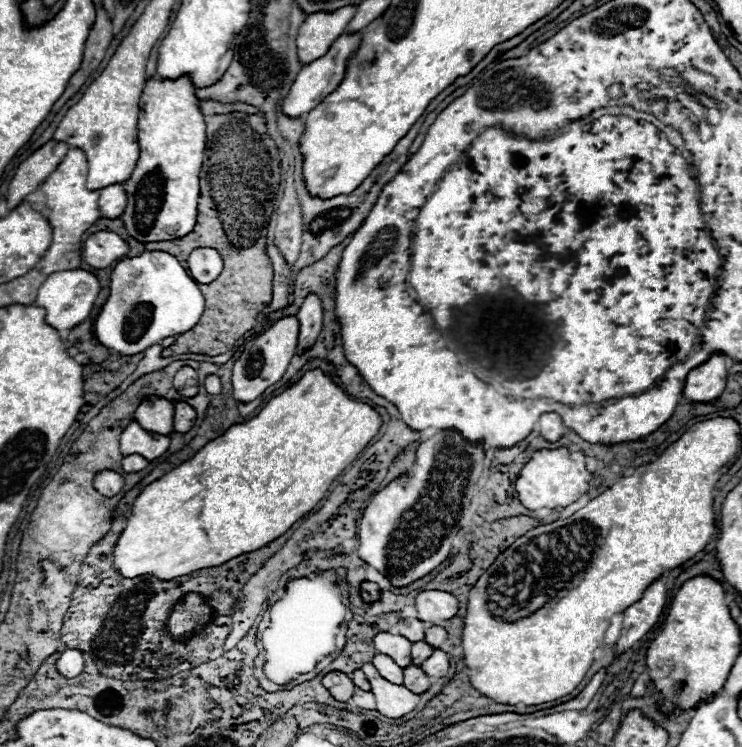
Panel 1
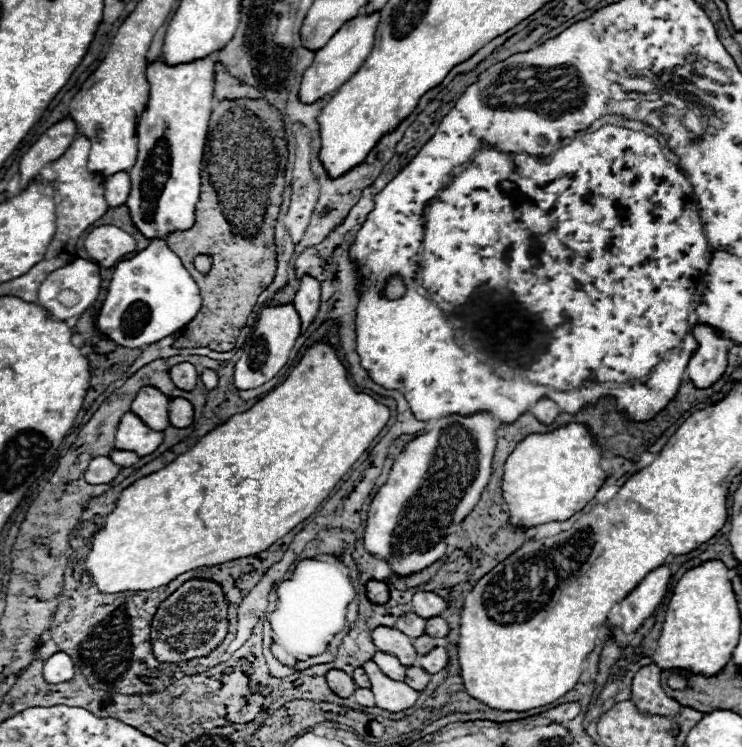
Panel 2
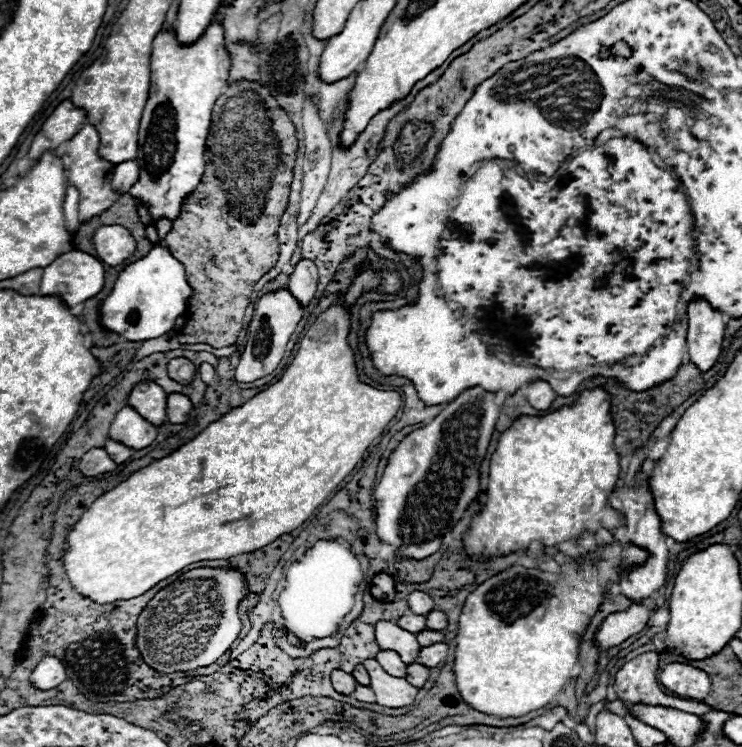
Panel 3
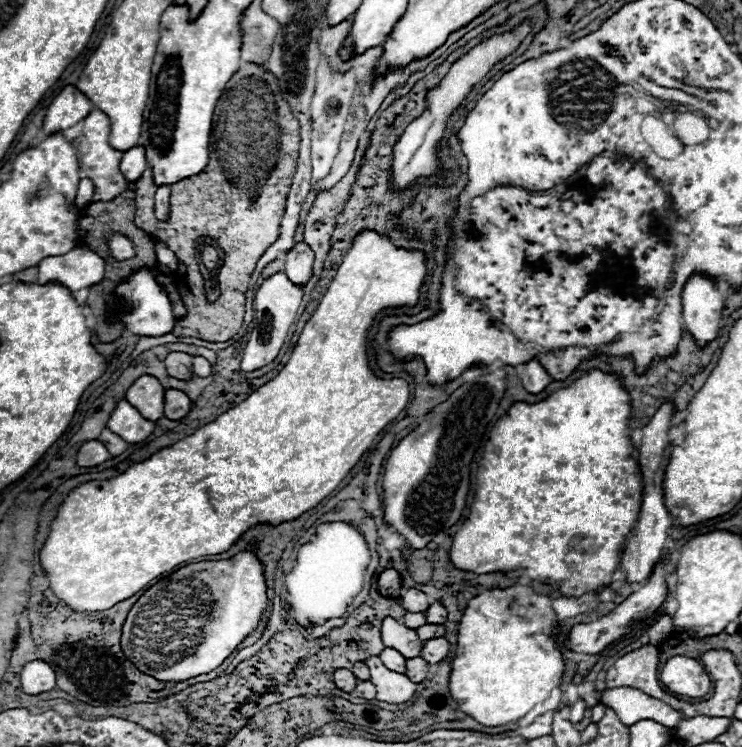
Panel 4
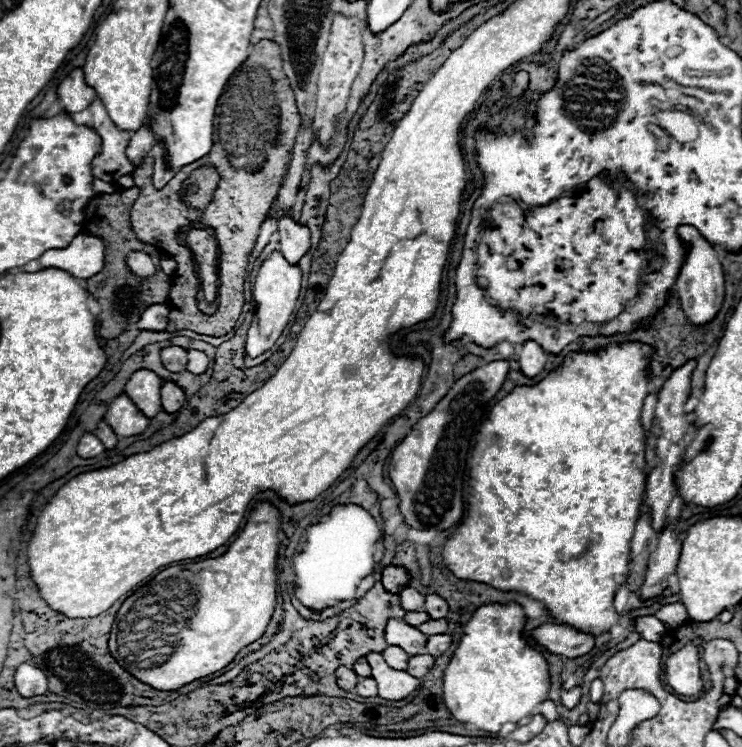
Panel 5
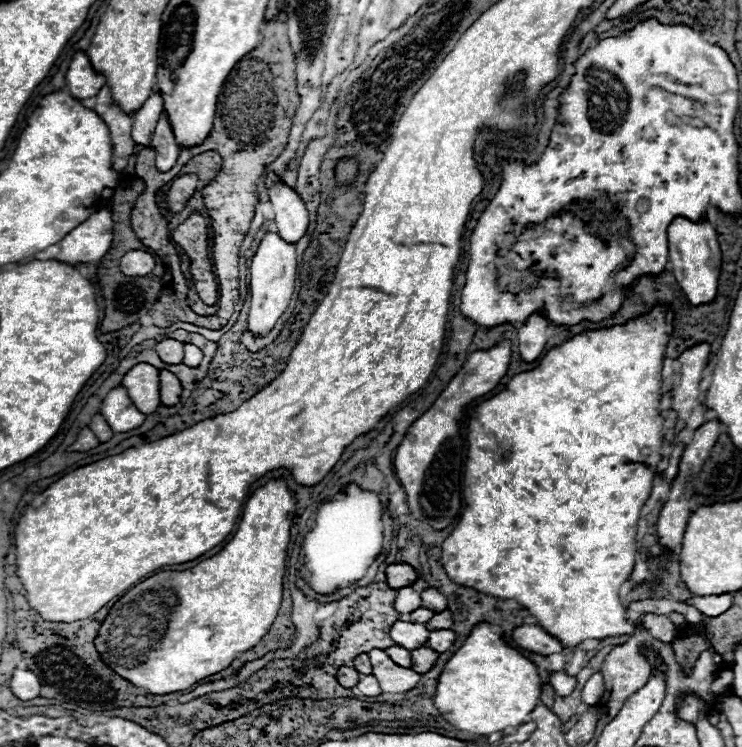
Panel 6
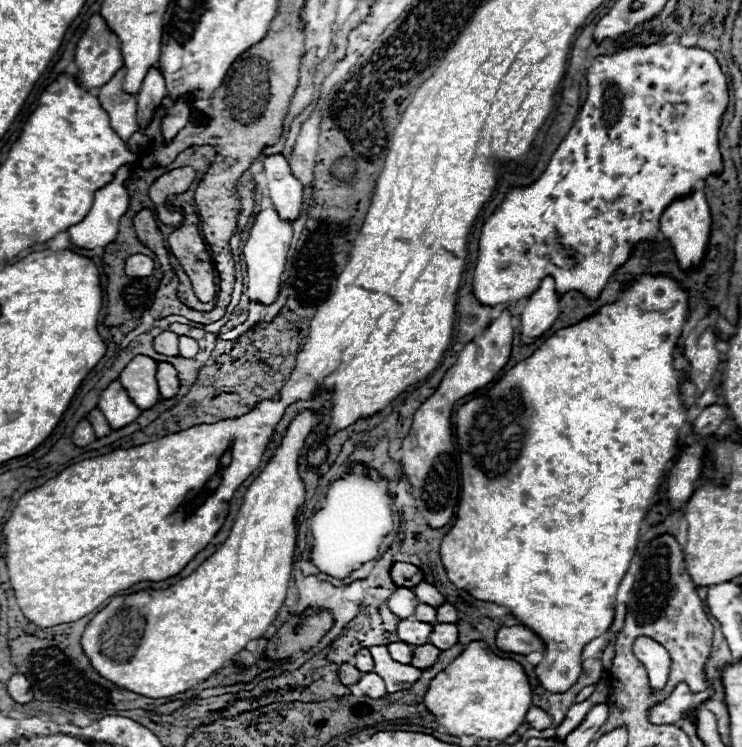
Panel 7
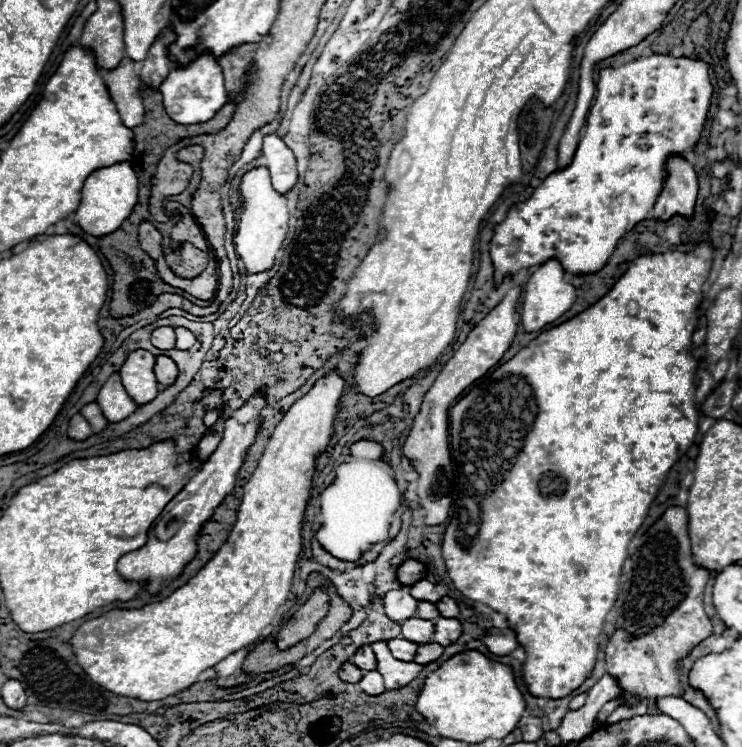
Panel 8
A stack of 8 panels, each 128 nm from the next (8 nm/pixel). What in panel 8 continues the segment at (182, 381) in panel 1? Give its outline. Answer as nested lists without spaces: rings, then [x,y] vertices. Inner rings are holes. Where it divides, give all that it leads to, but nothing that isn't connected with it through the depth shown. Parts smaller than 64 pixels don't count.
[[[160,326],[152,332],[152,344],[156,348],[162,348],[162,350],[170,350],[174,348],[174,342],[176,342],[176,336],[174,336],[174,328],[172,326]]]

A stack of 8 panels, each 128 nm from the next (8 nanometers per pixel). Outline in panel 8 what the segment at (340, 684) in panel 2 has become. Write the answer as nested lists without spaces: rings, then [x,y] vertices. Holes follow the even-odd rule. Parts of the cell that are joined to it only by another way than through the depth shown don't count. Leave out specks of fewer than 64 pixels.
[[[344,662],[342,664],[342,670],[340,670],[340,678],[344,680],[344,682],[358,682],[360,678],[362,678],[362,670],[358,668],[358,666],[354,666],[354,664],[350,664],[350,662]]]

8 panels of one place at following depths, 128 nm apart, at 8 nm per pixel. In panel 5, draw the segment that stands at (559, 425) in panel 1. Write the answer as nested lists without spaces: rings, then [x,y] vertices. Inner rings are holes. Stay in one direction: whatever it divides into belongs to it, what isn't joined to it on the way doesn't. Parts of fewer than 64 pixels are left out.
[[[534,340],[524,342],[520,348],[520,370],[526,376],[534,378],[544,370],[544,364],[546,364],[546,352],[542,350],[542,346]]]

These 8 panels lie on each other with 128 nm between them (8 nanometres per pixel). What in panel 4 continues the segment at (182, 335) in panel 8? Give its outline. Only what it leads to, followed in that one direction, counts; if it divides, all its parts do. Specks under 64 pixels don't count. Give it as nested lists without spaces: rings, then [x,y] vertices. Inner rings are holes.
[[[194,356],[192,358],[192,370],[194,370],[194,374],[202,374],[202,376],[210,376],[212,374],[210,362],[206,358],[202,358],[202,356]]]

